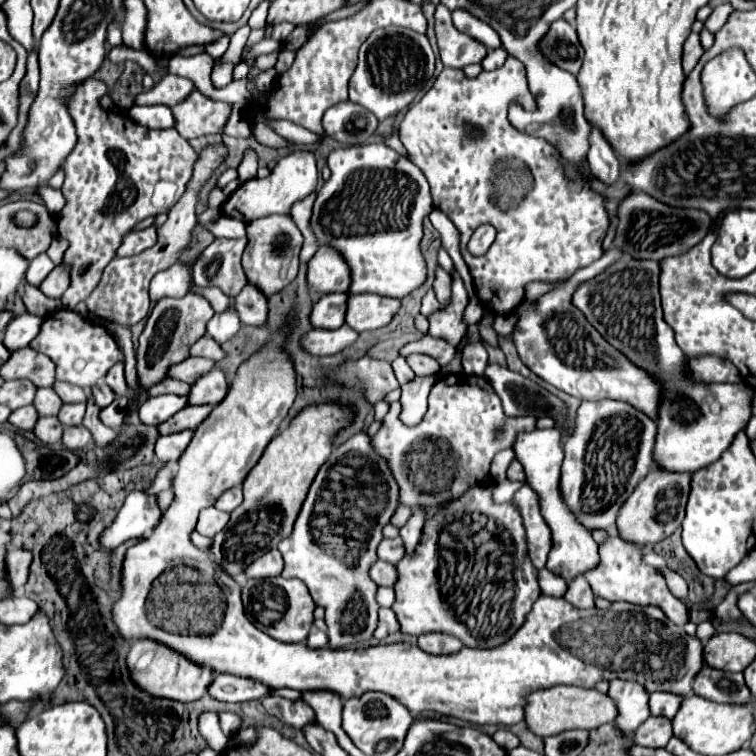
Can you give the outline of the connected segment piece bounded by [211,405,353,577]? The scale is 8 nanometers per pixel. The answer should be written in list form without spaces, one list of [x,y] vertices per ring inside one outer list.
[[[313,405],[301,411],[283,433],[275,435],[261,455],[259,463],[243,481],[243,503],[231,513],[227,527],[213,537],[211,555],[217,565],[231,577],[241,575],[257,557],[277,547],[277,543],[291,535],[293,523],[305,501],[311,481],[319,467],[331,455],[333,435],[353,419],[353,411],[345,407]]]

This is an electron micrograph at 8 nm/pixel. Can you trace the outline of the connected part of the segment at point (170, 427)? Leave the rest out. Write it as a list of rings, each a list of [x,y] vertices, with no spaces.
[[[187,405],[179,413],[175,413],[175,417],[165,421],[165,425],[159,425],[159,431],[161,431],[161,435],[177,433],[179,429],[195,431],[197,425],[201,421],[205,421],[211,411],[213,411],[213,405]]]

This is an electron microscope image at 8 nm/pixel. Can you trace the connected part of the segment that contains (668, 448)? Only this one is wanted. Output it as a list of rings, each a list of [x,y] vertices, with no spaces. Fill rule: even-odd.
[[[625,257],[603,271],[599,277],[583,283],[571,297],[571,303],[587,321],[631,361],[655,375],[663,385],[659,409],[659,433],[655,443],[655,465],[667,471],[697,471],[721,457],[751,419],[751,401],[755,391],[745,383],[695,385],[685,367],[685,355],[673,339],[673,329],[665,323],[659,299],[659,261]]]

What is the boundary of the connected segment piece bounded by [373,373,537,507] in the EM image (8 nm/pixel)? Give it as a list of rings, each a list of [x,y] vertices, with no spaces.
[[[449,373],[443,375],[429,393],[429,409],[423,415],[421,423],[415,427],[407,427],[399,419],[401,405],[399,401],[391,403],[389,413],[383,419],[383,427],[373,437],[373,445],[377,453],[387,457],[391,461],[391,471],[395,473],[395,479],[399,481],[399,501],[409,507],[435,507],[449,499],[455,499],[471,485],[479,483],[485,475],[489,475],[491,459],[497,451],[511,447],[511,433],[515,429],[535,429],[537,417],[525,415],[525,417],[507,417],[501,407],[501,399],[491,387],[491,383],[484,377],[465,375],[465,373]]]

